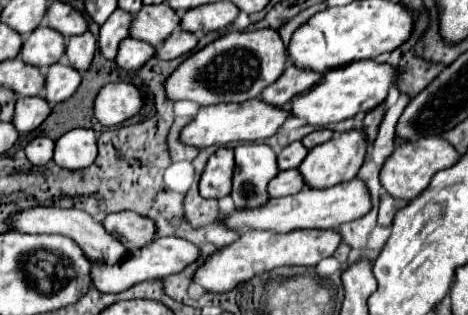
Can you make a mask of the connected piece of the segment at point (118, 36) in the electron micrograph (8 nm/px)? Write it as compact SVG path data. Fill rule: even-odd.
M116 10L108 20L106 24L100 28L100 36L98 36L98 44L100 44L100 52L108 58L108 60L114 60L116 54L118 54L118 46L124 38L130 38L128 30L130 30L130 24L132 24L132 18L134 14L128 14L124 10Z

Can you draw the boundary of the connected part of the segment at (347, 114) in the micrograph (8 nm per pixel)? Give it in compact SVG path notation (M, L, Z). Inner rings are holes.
M358 60L354 64L328 70L316 86L292 98L290 110L294 116L308 120L308 124L316 128L328 126L346 118L354 118L358 112L370 112L376 106L380 106L386 100L390 86L398 84L398 76L400 76L400 70L392 70L388 62Z

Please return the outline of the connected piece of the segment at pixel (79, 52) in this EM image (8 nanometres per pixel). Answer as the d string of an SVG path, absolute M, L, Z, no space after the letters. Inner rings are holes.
M86 32L82 36L72 36L68 38L66 44L66 58L68 62L80 70L86 72L92 64L92 58L96 54L96 36L92 32Z

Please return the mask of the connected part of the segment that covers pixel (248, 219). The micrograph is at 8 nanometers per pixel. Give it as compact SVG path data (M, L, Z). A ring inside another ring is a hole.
M352 178L342 182L340 186L332 186L332 190L300 190L298 194L272 198L266 206L254 210L236 210L226 218L226 224L232 230L242 230L242 226L250 226L254 230L272 230L272 232L292 232L296 228L334 228L356 218L362 218L372 210L370 190L360 178Z

